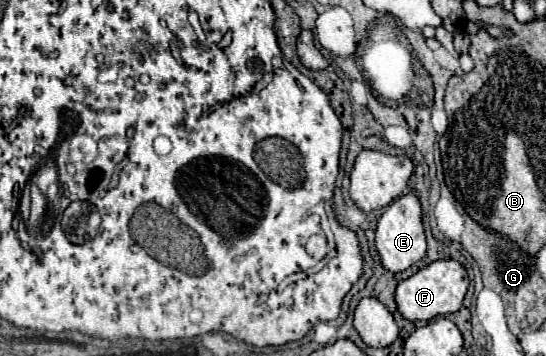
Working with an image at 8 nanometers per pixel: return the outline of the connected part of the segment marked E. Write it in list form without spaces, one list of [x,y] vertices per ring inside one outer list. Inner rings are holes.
[[[415,193],[401,195],[381,215],[381,219],[377,223],[377,231],[375,231],[375,243],[377,243],[381,263],[383,263],[383,267],[387,271],[391,271],[391,273],[405,271],[405,269],[409,269],[411,265],[415,265],[417,261],[421,261],[425,257],[427,241],[425,241],[421,215],[423,215],[421,201],[419,201],[419,197]]]

